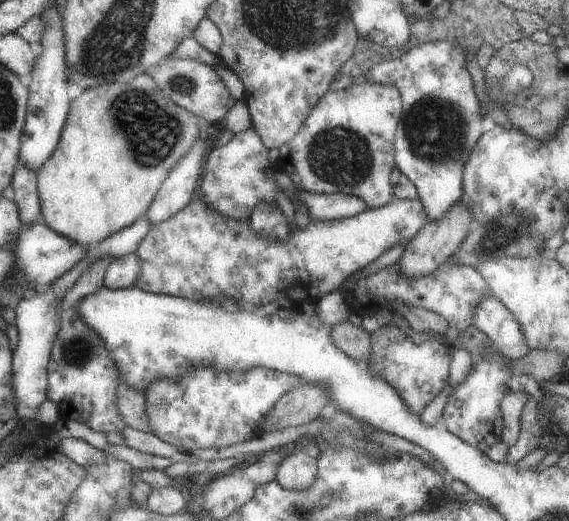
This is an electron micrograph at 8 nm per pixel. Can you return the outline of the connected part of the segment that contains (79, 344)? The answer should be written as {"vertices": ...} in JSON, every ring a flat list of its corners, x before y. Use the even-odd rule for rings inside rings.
{"vertices":[[109,257,99,259,97,263,93,261,93,265,85,269,85,273,72,284,69,293,65,293,65,297,57,303,60,325,47,363,45,391,45,399,57,405,59,421,77,421,93,431,104,433,123,432,126,429,115,409,115,391,119,385,117,371,101,337,89,329,87,323,83,323,81,315,77,313,77,305,102,286,105,269,111,261]]}

